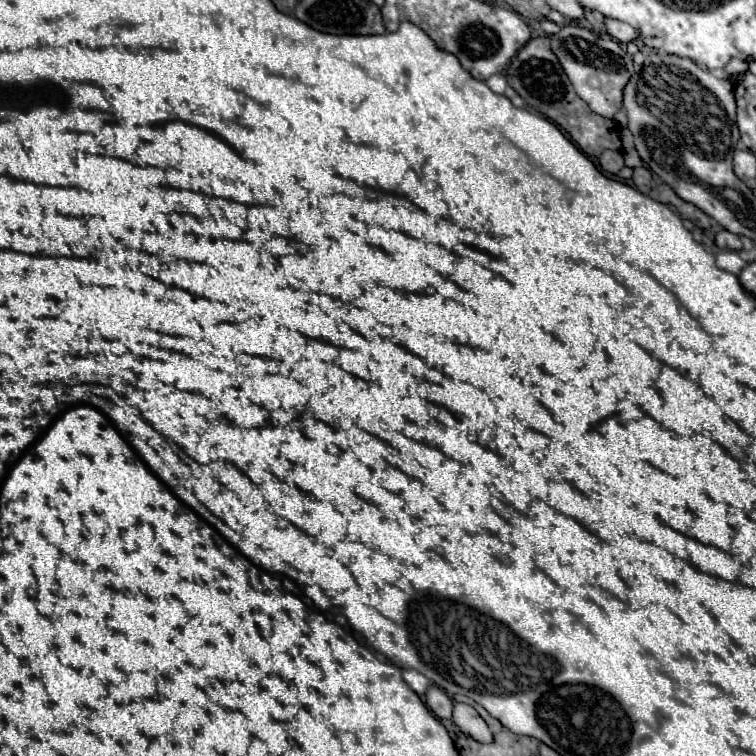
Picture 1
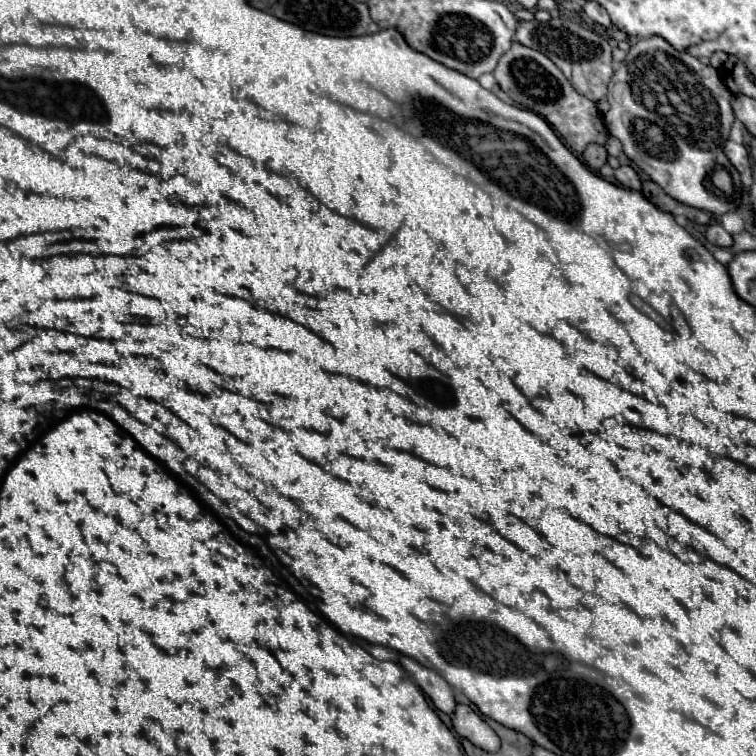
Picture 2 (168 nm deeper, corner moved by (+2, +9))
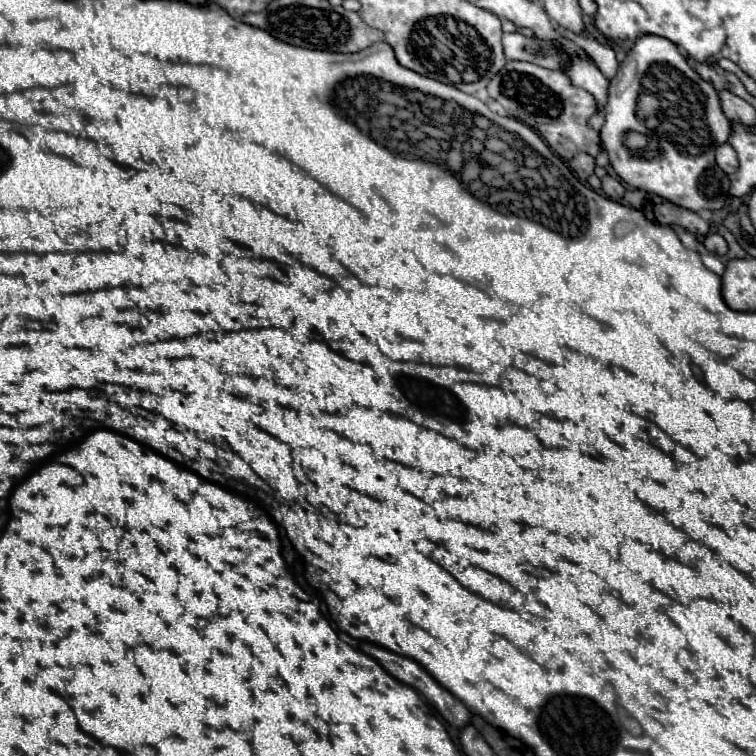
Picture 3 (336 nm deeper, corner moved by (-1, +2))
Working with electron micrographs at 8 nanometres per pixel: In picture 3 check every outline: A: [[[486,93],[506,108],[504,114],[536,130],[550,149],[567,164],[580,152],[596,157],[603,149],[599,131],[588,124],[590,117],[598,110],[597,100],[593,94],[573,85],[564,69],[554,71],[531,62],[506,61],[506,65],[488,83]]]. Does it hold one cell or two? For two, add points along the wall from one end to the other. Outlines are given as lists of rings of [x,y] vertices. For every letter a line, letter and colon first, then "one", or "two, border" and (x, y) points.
A: one

